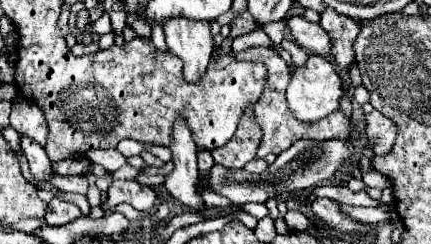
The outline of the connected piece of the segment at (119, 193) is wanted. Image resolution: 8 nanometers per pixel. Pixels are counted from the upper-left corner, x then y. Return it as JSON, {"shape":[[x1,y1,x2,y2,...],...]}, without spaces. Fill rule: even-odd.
{"shape":[[119,180,119,182,113,182,109,188,107,210,113,210,117,204,127,202,139,212,149,212,153,210,155,200,157,200,157,194,149,186,141,186,133,180]]}

